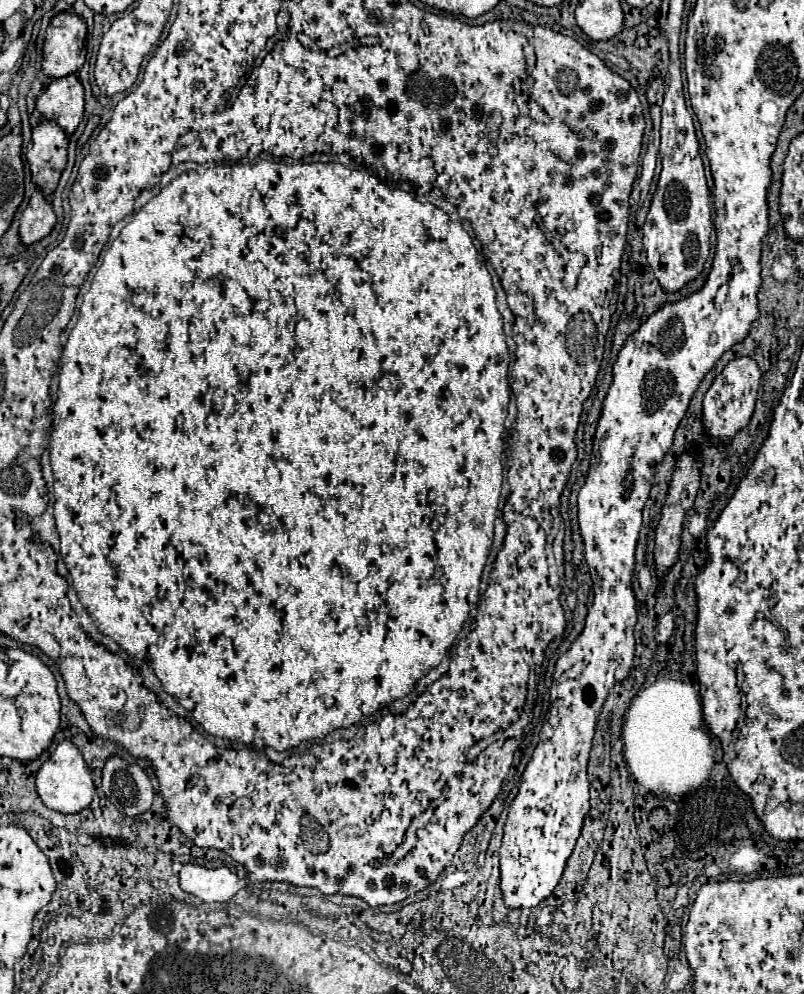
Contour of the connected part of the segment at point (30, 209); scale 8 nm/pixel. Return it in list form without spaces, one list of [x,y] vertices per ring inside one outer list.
[[[39,188],[33,190],[27,208],[21,212],[19,218],[19,238],[23,246],[35,244],[45,238],[55,226],[55,212],[51,204],[45,200]]]

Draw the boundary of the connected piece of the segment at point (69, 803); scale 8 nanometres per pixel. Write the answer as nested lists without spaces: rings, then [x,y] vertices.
[[[63,740],[55,748],[55,752],[49,756],[49,760],[43,762],[43,766],[39,768],[37,792],[39,792],[39,796],[41,796],[41,800],[47,808],[63,812],[63,814],[81,812],[83,808],[87,808],[91,804],[93,794],[95,794],[91,772],[89,772],[89,766],[83,760],[83,754],[79,752],[79,748],[71,740]]]

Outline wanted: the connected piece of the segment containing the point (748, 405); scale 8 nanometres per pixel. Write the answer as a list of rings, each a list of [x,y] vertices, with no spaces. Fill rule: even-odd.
[[[735,358],[715,378],[703,400],[703,426],[711,434],[713,442],[729,442],[735,432],[747,426],[755,408],[759,380],[761,380],[759,366],[751,358]]]

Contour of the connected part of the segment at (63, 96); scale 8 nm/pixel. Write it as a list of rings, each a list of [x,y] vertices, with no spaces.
[[[75,74],[51,80],[49,88],[37,98],[37,110],[45,120],[51,120],[63,128],[65,134],[73,134],[83,118],[83,86]]]

